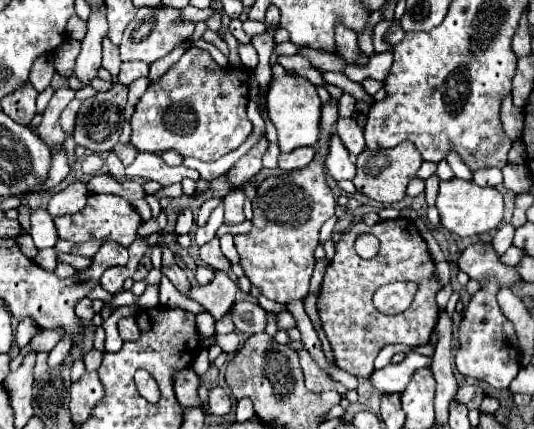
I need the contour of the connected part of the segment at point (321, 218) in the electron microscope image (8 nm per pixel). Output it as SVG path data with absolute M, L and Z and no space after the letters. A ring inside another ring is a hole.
M330 98L322 104L320 138L316 144L314 160L302 168L284 176L266 178L252 198L254 218L252 228L246 234L234 236L234 246L240 256L240 266L246 278L260 288L260 292L274 302L286 304L286 300L304 298L308 294L310 276L314 270L314 250L318 246L318 234L322 224L334 216L336 198L324 176L324 156L328 154L328 140L334 136L338 120L338 98Z

